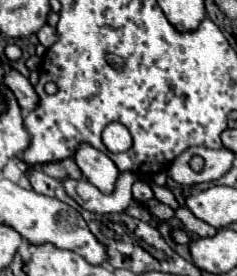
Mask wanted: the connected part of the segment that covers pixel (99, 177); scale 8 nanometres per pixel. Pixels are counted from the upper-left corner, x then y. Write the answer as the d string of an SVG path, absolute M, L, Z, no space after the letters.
M81 144L73 158L75 158L77 166L81 168L83 176L93 186L97 186L103 194L113 192L117 176L119 176L119 170L115 168L113 160L109 160L107 154L103 154L101 150L97 150L97 148L89 146L89 144Z

